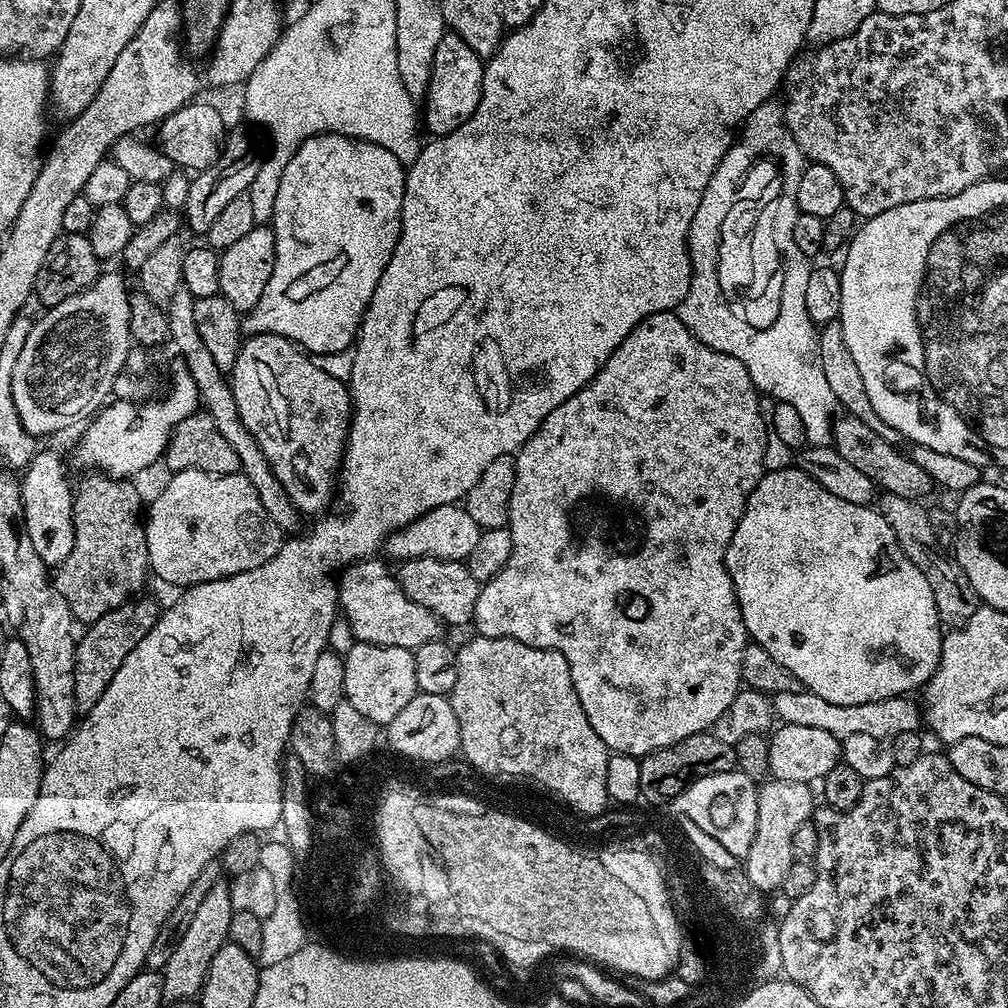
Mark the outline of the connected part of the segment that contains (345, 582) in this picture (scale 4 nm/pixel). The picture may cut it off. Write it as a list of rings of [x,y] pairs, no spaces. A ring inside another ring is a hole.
[[[380,558],[358,560],[339,573],[338,608],[361,644],[414,650],[426,642],[441,639],[446,631],[445,625],[433,612],[426,610],[426,606],[418,606],[418,602],[404,593],[393,569],[391,572]]]

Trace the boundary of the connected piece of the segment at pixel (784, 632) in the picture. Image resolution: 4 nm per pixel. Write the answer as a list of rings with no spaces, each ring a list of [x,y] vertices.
[[[795,466],[773,468],[765,471],[764,477],[754,486],[744,507],[742,518],[734,530],[728,543],[724,565],[732,579],[732,585],[738,598],[738,606],[742,610],[742,622],[746,626],[751,643],[762,646],[778,666],[786,666],[794,678],[807,691],[818,694],[818,698],[826,698],[826,702],[834,702],[838,706],[862,706],[862,702],[878,702],[895,696],[908,696],[912,691],[923,689],[932,679],[934,670],[940,661],[942,650],[942,621],[934,606],[934,592],[930,590],[930,582],[926,582],[926,574],[906,558],[894,530],[890,530],[890,522],[875,507],[867,504],[846,502],[830,494],[814,478]]]

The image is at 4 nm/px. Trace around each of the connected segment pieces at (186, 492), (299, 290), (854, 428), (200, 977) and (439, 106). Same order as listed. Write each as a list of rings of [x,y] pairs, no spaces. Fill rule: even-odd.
[[[198,469],[172,472],[168,477],[164,489],[153,498],[152,505],[149,508],[147,505],[144,520],[148,567],[155,579],[157,576],[183,590],[194,584],[254,570],[254,566],[262,566],[278,554],[282,533],[274,518],[266,514],[266,506],[262,506],[262,498],[258,498],[258,490],[254,490],[254,482],[250,482],[250,478],[240,472],[215,476]]]
[[[323,132],[317,136],[306,138],[302,146],[286,162],[286,170],[282,170],[282,178],[278,182],[278,194],[274,198],[270,227],[276,239],[276,257],[274,258],[274,274],[270,274],[268,288],[262,290],[262,298],[243,317],[242,328],[245,333],[273,332],[285,336],[287,340],[299,346],[309,354],[317,357],[333,356],[336,352],[346,352],[353,347],[356,334],[360,330],[360,322],[364,318],[364,311],[372,300],[374,290],[378,286],[378,278],[382,278],[382,270],[390,262],[400,237],[400,215],[402,214],[402,198],[404,197],[405,165],[398,162],[398,158],[390,150],[365,140],[356,140],[352,136],[343,136],[337,132]]]
[[[840,414],[835,417],[832,425],[831,447],[836,449],[846,462],[853,464],[857,470],[862,470],[866,478],[870,478],[876,483],[877,489],[883,490],[887,494],[898,494],[898,498],[910,498],[917,502],[923,501],[923,496],[928,496],[934,492],[934,485],[930,474],[914,462],[911,455],[900,453],[901,449],[894,444],[888,444],[886,438],[878,438],[866,422],[847,414]]]
[[[219,882],[199,904],[198,911],[194,913],[194,919],[190,921],[190,927],[186,929],[186,934],[182,934],[182,942],[174,946],[170,954],[170,962],[166,962],[166,966],[162,969],[165,1001],[188,1000],[191,996],[192,999],[199,997],[200,988],[210,970],[210,962],[214,954],[218,954],[223,944],[229,943],[228,931],[233,911],[229,885]]]
[[[445,31],[442,42],[438,42],[438,50],[434,50],[432,77],[422,100],[422,124],[425,129],[428,127],[432,131],[433,137],[450,134],[463,120],[469,120],[474,114],[480,101],[484,66],[485,61],[474,50],[470,50],[470,46],[466,46],[458,34]]]

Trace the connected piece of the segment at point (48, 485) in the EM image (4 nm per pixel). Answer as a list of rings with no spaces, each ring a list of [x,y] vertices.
[[[37,451],[27,468],[23,469],[20,488],[26,529],[35,553],[47,566],[58,566],[67,558],[70,550],[74,550],[74,488],[71,483],[68,485],[68,472],[64,469],[63,458],[56,452]]]

